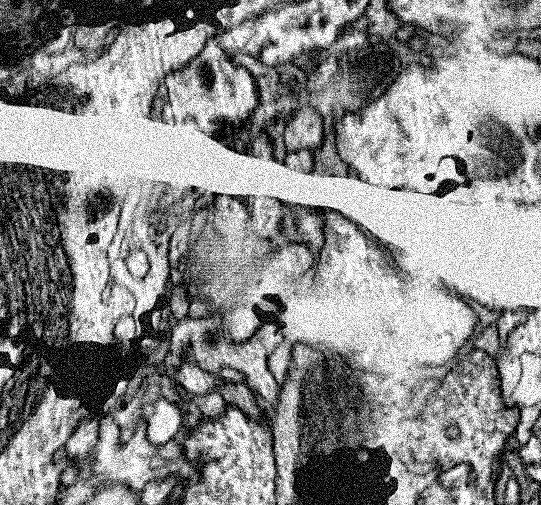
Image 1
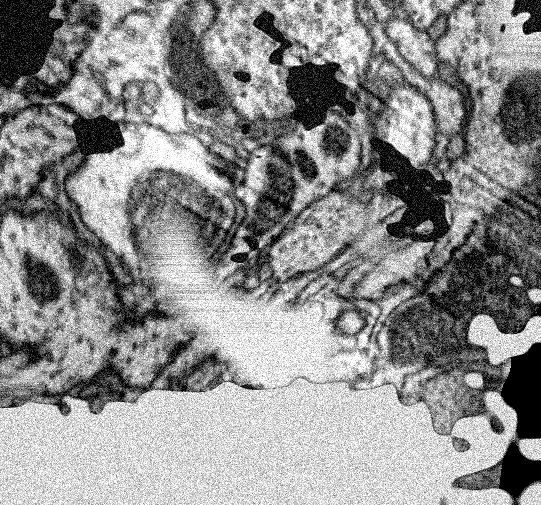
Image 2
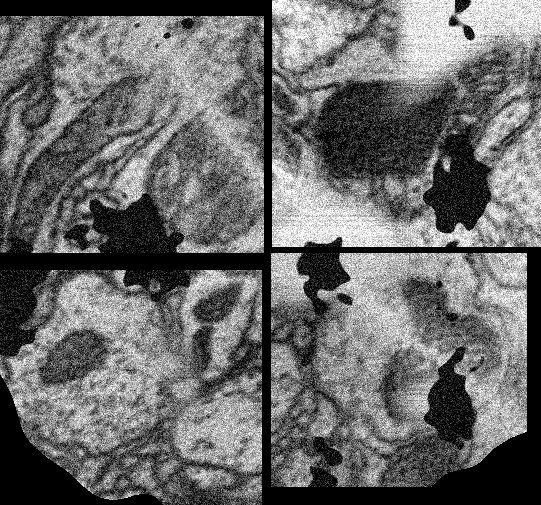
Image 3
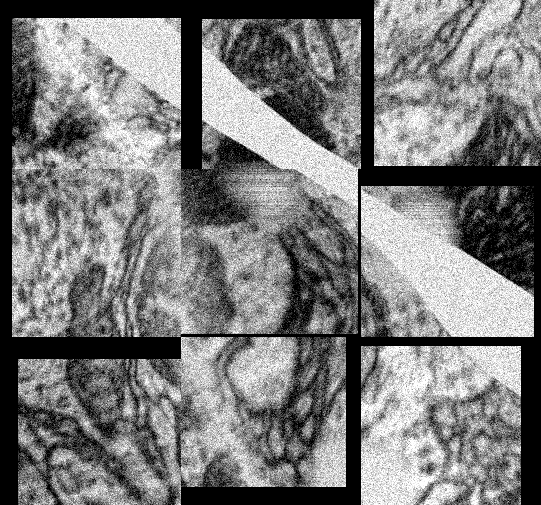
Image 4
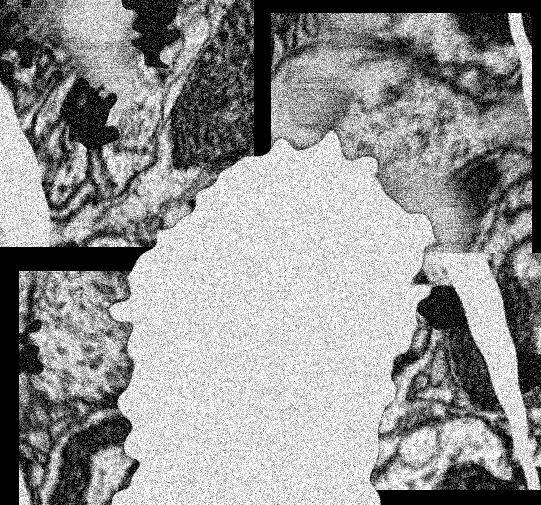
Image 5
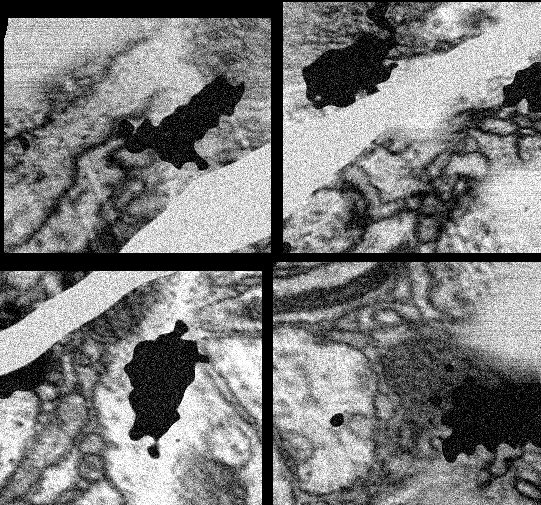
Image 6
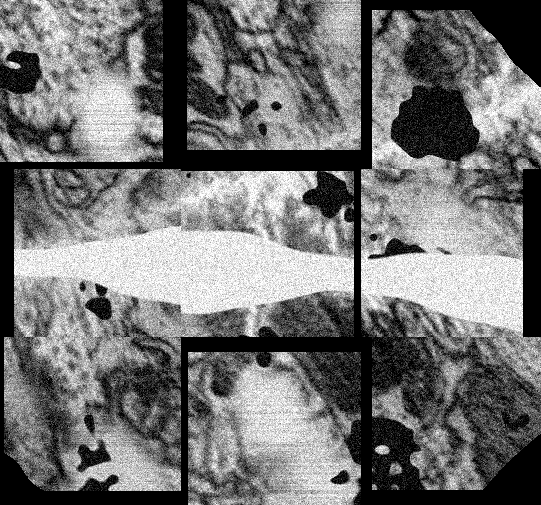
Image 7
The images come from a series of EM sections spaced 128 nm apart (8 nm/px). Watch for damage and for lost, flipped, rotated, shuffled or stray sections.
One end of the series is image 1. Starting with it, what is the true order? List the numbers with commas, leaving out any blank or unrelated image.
1, 6, 5, 2, 7, 3, 4

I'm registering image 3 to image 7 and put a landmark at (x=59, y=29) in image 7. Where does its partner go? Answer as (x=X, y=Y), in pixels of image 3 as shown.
(x=109, y=361)

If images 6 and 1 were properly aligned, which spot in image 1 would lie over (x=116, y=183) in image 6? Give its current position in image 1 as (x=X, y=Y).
(x=288, y=49)

